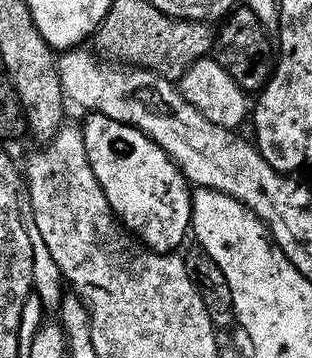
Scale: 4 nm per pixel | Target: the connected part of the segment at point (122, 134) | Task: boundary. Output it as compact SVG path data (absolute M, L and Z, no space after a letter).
M88 114L82 122L86 156L90 168L94 168L94 176L98 176L98 184L102 184L102 192L106 192L106 200L115 212L117 219L125 230L139 238L144 245L159 254L167 254L177 249L176 245L189 233L192 220L192 190L190 183L184 179L182 172L172 163L170 156L154 144L138 128L122 124L118 120L110 120L110 116Z

